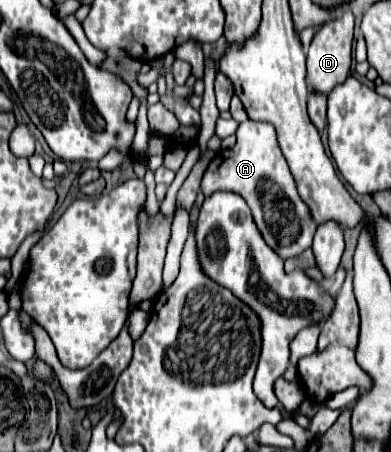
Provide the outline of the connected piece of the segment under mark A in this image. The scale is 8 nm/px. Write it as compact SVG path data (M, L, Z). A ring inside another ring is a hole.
M245 120L239 124L235 136L237 136L235 146L219 150L209 162L205 176L201 180L201 192L205 194L205 198L211 196L213 192L235 192L243 196L243 200L251 208L253 220L263 240L283 260L299 256L303 250L311 246L317 226L309 214L307 204L297 194L295 180L277 144L275 128L265 122Z

